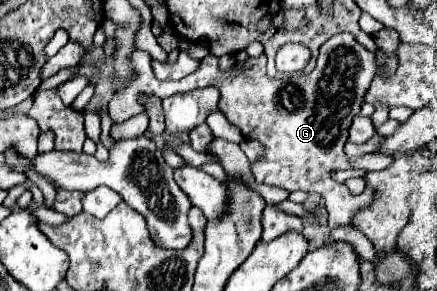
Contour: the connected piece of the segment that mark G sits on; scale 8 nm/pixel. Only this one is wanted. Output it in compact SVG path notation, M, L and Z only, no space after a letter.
M335 34L321 46L317 68L307 76L271 79L267 76L266 65L267 57L263 53L259 58L249 58L237 74L233 74L233 70L221 72L219 58L209 54L201 60L193 74L177 81L161 81L153 74L150 54L137 50L133 54L137 74L123 90L113 93L108 113L115 125L144 112L145 104L139 96L169 98L171 94L189 92L193 88L219 86L221 112L225 118L237 126L247 140L257 140L265 148L263 158L251 164L255 180L291 192L317 192L325 198L329 228L351 226L355 214L373 202L373 191L366 188L359 196L351 194L345 184L331 180L331 172L345 169L383 170L394 160L392 156L383 156L378 152L356 158L347 158L343 152L347 130L361 110L367 86L375 76L375 54L365 50L351 34Z

